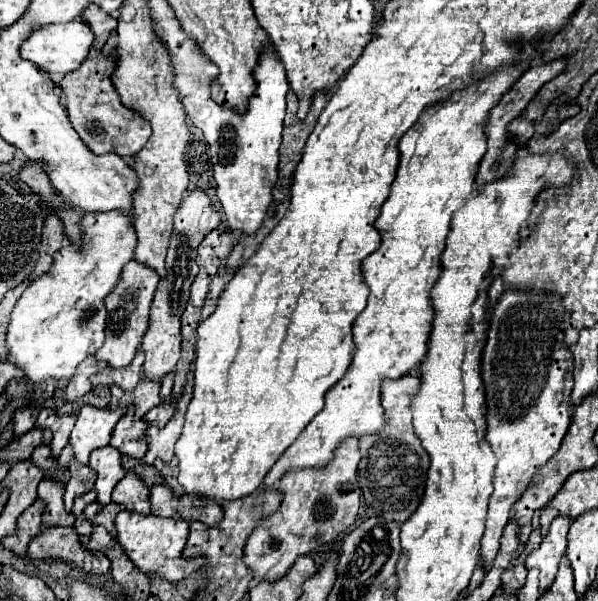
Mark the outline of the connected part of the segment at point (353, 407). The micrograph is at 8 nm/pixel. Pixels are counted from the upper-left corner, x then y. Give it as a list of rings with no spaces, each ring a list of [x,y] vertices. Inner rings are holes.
[[[530,44],[526,52],[530,54],[526,54],[522,62],[500,66],[488,78],[454,92],[448,100],[428,106],[410,132],[400,138],[400,166],[392,182],[392,194],[376,220],[382,244],[362,260],[362,276],[370,288],[370,296],[368,306],[352,326],[356,354],[344,378],[326,392],[324,410],[312,418],[274,464],[264,486],[272,488],[290,466],[326,466],[332,460],[334,448],[348,436],[360,438],[382,430],[384,410],[380,404],[380,382],[412,372],[428,350],[426,344],[434,318],[430,288],[442,270],[440,254],[450,232],[450,220],[474,192],[474,178],[486,154],[484,126],[490,110],[530,68],[536,48]]]

